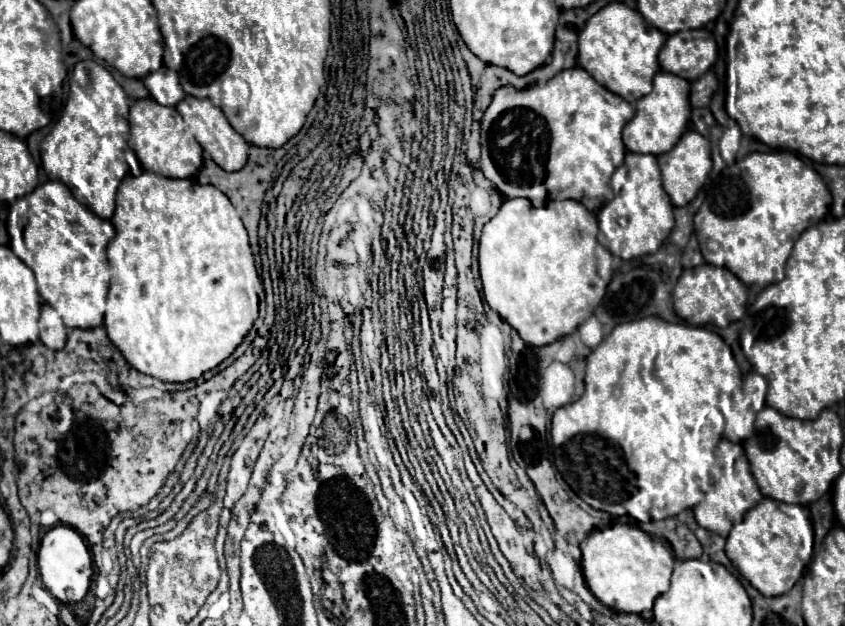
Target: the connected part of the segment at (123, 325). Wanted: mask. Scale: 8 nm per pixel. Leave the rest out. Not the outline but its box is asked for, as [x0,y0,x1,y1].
[102,172,262,382]

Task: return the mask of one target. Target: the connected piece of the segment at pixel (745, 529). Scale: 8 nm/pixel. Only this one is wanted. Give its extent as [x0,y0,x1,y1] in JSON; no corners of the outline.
[726,498,814,596]

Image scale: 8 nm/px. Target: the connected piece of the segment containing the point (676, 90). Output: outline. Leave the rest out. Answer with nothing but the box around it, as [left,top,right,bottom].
[622,72,690,154]

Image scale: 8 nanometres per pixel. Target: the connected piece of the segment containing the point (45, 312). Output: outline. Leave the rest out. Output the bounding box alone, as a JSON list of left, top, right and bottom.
[38,296,66,350]

